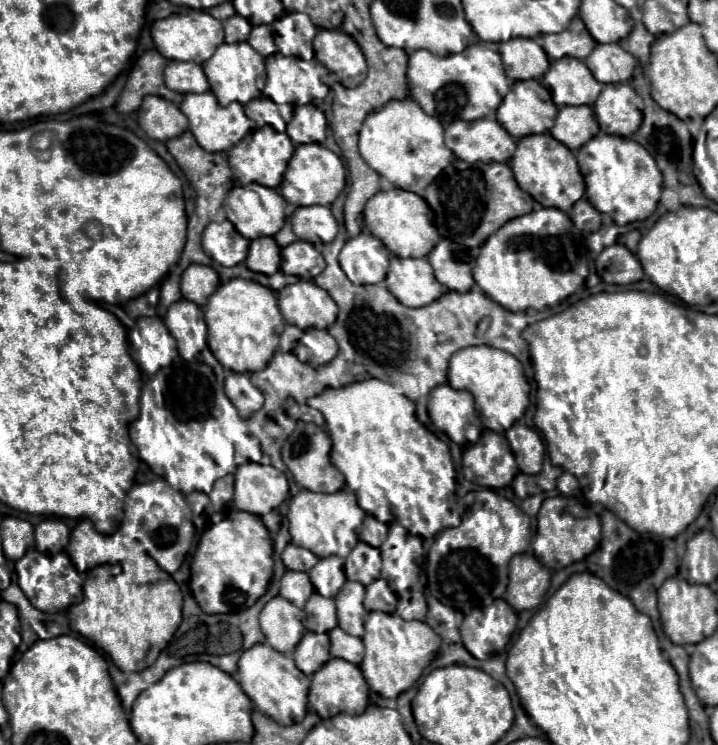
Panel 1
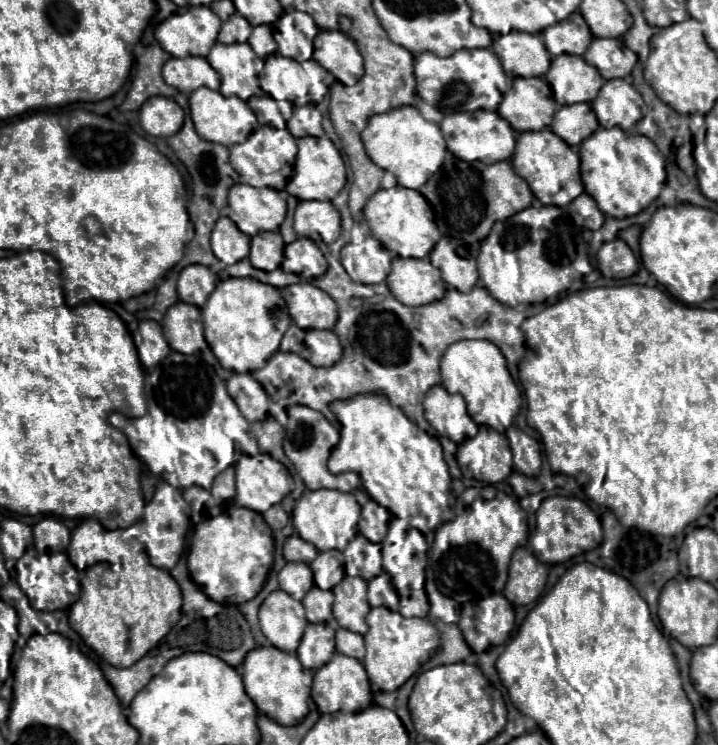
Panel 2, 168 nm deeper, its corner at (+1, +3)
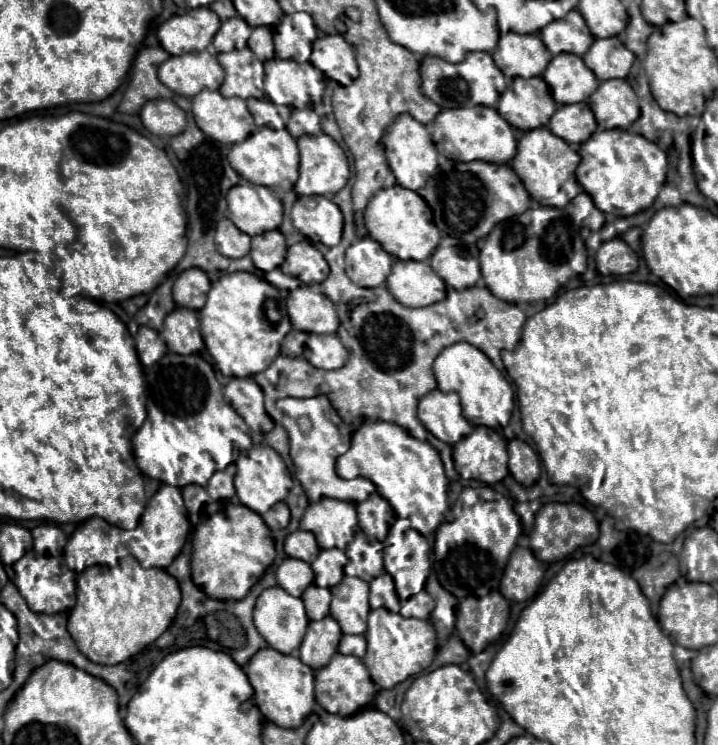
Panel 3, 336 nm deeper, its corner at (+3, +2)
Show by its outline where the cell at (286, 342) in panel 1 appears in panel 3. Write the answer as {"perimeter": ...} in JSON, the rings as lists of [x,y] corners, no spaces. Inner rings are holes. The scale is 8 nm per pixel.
{"perimeter":[[[292,329],[288,333],[288,337],[282,341],[282,355],[288,355],[288,357],[300,357],[302,351],[304,351],[304,343],[306,343],[306,333],[304,331],[296,331]]]}

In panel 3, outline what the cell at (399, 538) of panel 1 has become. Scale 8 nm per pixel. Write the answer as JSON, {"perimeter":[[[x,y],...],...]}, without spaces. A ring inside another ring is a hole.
{"perimeter":[[[396,519],[388,531],[388,537],[384,539],[384,569],[392,575],[400,599],[408,599],[410,595],[424,589],[426,577],[430,573],[430,547],[428,541],[410,527],[408,519]]]}

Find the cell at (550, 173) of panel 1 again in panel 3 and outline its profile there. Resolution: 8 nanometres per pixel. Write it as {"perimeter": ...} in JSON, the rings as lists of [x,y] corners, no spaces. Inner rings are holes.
{"perimeter":[[[540,127],[522,135],[522,139],[518,141],[518,153],[512,159],[512,169],[522,179],[530,197],[536,199],[540,205],[564,207],[570,199],[582,193],[582,187],[574,175],[578,163],[580,155],[566,141],[560,141],[560,137],[552,135],[548,127]]]}

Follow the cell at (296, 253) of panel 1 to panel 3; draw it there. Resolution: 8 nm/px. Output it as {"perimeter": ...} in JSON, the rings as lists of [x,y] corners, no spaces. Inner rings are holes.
{"perimeter":[[[300,241],[288,247],[286,261],[280,265],[280,269],[306,285],[322,283],[330,273],[326,259],[310,241]]]}

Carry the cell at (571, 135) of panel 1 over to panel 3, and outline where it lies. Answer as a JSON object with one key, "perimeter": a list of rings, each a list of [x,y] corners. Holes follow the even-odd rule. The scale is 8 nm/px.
{"perimeter":[[[584,102],[562,105],[552,115],[548,129],[568,143],[584,143],[596,131],[596,119]]]}

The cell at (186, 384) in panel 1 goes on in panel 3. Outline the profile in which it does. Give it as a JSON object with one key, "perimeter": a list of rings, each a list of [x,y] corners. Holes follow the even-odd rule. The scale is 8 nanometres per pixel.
{"perimeter":[[[166,353],[156,365],[154,365],[154,379],[150,381],[150,400],[147,402],[147,418],[144,425],[132,435],[134,445],[134,457],[140,471],[152,479],[158,479],[162,483],[174,485],[174,487],[186,487],[186,485],[202,485],[210,481],[210,477],[216,471],[226,469],[232,459],[232,441],[222,435],[218,427],[218,415],[220,405],[224,403],[222,387],[214,377],[214,369],[210,363],[206,363],[200,355],[176,355]]]}

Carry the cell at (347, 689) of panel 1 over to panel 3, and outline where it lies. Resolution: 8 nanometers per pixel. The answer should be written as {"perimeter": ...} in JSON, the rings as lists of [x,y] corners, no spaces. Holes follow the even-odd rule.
{"perimeter":[[[336,653],[324,669],[316,671],[316,689],[314,689],[314,693],[316,693],[316,701],[322,709],[326,709],[328,713],[348,717],[348,715],[354,715],[356,711],[364,709],[366,705],[374,703],[376,685],[368,677],[368,669],[364,667],[364,663],[358,657]]]}

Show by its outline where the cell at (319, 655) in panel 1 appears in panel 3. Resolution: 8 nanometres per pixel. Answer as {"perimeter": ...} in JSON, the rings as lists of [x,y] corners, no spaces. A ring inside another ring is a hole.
{"perimeter":[[[332,617],[310,621],[304,641],[300,645],[300,661],[304,661],[304,665],[308,665],[314,671],[328,665],[330,657],[338,649],[340,637],[340,625]]]}

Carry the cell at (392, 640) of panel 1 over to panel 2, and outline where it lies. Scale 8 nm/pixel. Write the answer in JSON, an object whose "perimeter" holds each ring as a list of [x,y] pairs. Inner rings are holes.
{"perimeter":[[[372,608],[366,616],[370,632],[366,632],[366,658],[364,668],[370,676],[370,682],[384,692],[398,690],[410,676],[414,676],[422,664],[428,662],[432,652],[440,644],[440,634],[434,624],[426,618],[404,618],[398,612],[388,608]]]}

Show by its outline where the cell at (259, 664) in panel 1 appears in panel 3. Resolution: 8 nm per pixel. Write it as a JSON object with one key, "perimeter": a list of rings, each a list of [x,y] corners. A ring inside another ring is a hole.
{"perimeter":[[[264,647],[248,665],[244,665],[250,685],[254,687],[252,703],[262,711],[262,715],[286,729],[296,729],[312,713],[314,707],[314,671],[306,667],[298,657],[284,655],[276,649]]]}

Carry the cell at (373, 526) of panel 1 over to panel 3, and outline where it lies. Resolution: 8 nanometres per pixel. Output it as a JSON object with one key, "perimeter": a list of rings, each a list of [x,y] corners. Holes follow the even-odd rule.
{"perimeter":[[[372,493],[366,501],[356,505],[358,511],[358,525],[360,529],[378,541],[384,541],[390,525],[396,521],[396,513],[386,499],[378,493]]]}

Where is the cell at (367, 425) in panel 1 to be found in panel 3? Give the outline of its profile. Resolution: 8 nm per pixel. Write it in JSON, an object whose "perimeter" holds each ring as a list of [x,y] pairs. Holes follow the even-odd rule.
{"perimeter":[[[364,421],[364,425],[360,425],[354,435],[352,435],[352,443],[350,449],[340,455],[336,459],[336,473],[342,479],[354,479],[354,477],[366,477],[376,485],[376,491],[380,493],[380,497],[384,497],[392,509],[396,511],[397,517],[408,518],[414,517],[414,513],[420,513],[420,517],[428,523],[428,533],[421,533],[426,536],[436,531],[436,525],[440,525],[442,521],[446,521],[448,515],[448,479],[444,475],[444,465],[440,461],[438,451],[426,443],[426,441],[416,441],[416,437],[412,437],[406,429],[400,429],[400,425],[390,423],[390,421]]]}

